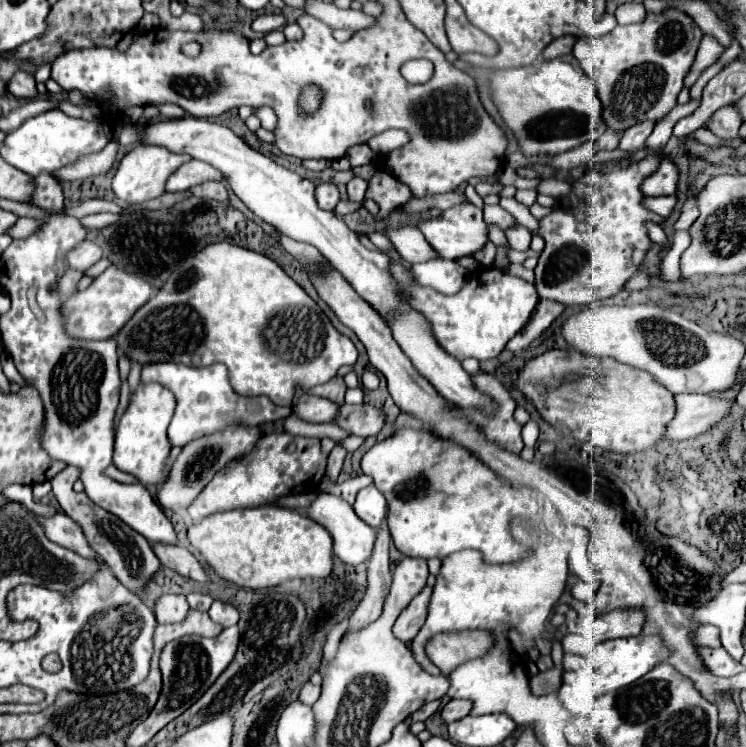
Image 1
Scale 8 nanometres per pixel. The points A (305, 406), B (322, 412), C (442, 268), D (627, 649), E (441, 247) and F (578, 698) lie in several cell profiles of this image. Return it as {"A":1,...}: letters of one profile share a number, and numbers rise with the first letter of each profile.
{"A":1,"B":1,"C":2,"D":3,"E":4,"F":3}

